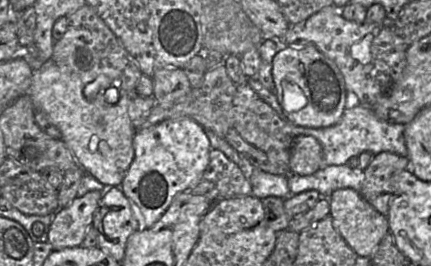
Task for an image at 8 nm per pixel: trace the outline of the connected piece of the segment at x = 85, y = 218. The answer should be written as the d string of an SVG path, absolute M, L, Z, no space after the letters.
M100 191L87 192L55 212L48 232L48 242L53 250L81 246L87 230L92 226L102 194Z

